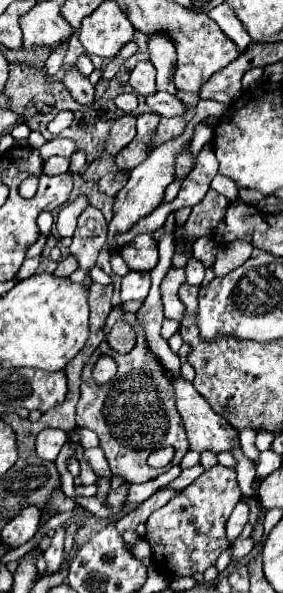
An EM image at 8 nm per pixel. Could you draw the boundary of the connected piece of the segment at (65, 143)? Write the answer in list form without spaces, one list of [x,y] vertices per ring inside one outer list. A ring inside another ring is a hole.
[[[55,137],[51,141],[47,141],[43,147],[39,147],[39,155],[47,161],[53,155],[61,155],[61,157],[71,157],[75,153],[75,141],[73,139],[63,139],[63,137]]]

